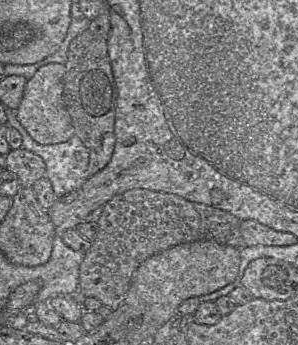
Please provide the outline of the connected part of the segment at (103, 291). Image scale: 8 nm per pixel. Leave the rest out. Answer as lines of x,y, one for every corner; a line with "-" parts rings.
147,189
118,194
102,208
96,236
79,266
78,293
97,298
113,311
125,298
135,270
147,258
175,245
201,240
242,248
240,222
227,211
174,194

